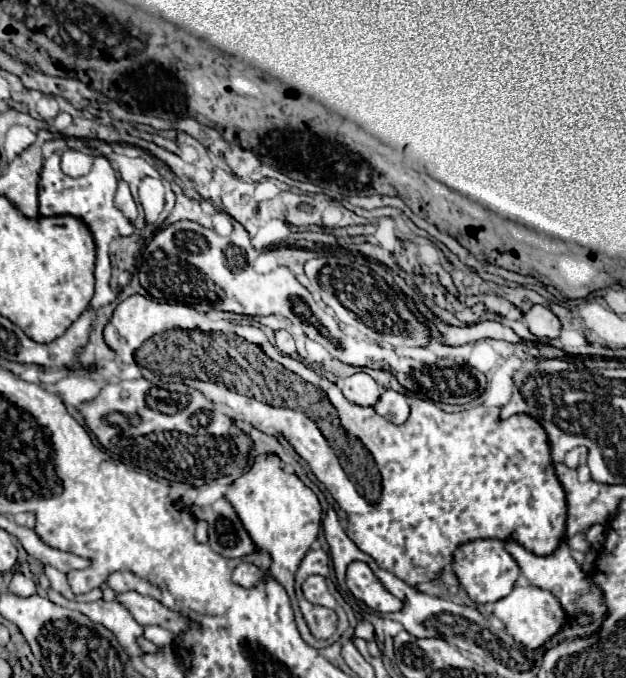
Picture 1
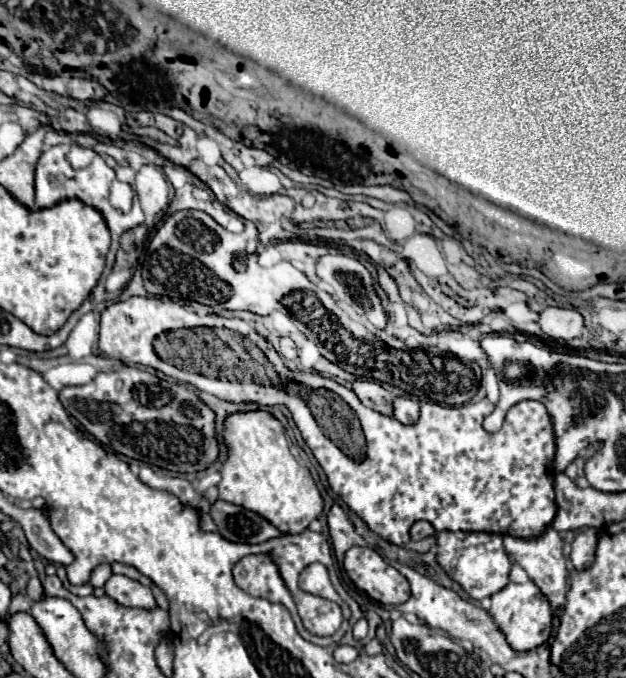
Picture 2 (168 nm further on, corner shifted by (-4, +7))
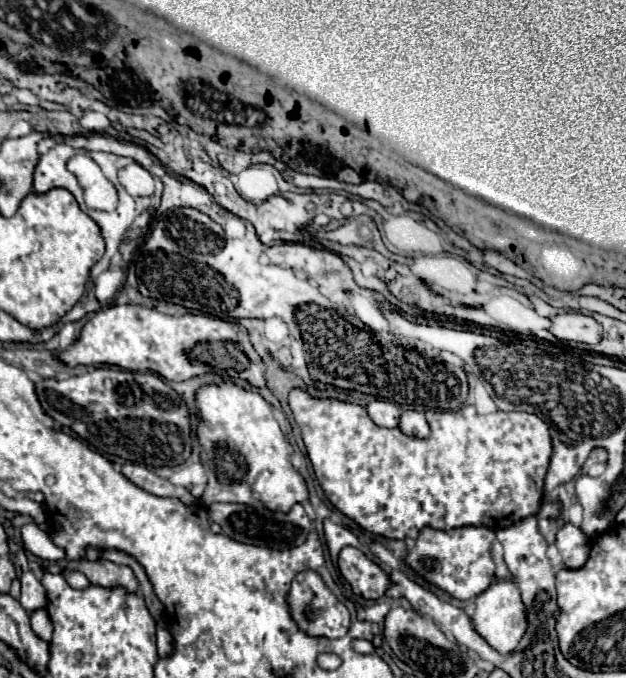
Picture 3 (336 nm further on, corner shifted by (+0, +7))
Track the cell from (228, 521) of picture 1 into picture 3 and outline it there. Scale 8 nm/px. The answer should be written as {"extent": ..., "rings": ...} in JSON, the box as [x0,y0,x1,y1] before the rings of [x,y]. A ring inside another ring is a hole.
{"extent":[208,504,312,550],"rings":[[[212,504],[208,510],[210,510],[210,518],[216,524],[220,524],[226,536],[244,544],[266,546],[272,550],[290,550],[294,546],[300,546],[302,542],[306,542],[312,530],[312,520],[306,516],[302,504],[294,504],[290,512],[278,512],[278,510],[268,510],[262,506],[248,506],[248,504]]]}

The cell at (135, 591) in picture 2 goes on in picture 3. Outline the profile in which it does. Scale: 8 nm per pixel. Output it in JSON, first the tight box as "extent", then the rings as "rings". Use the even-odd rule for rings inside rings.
{"extent":[66,560,138,592],"rings":[[[68,560],[66,568],[70,570],[80,570],[86,574],[86,578],[92,584],[98,586],[124,586],[128,592],[136,592],[138,588],[138,580],[134,576],[134,572],[128,566],[118,566],[114,562],[106,562],[106,560]]]}

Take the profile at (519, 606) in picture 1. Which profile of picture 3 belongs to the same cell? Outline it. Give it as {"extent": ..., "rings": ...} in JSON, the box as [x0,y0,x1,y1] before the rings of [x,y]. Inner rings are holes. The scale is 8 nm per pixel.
{"extent":[472,580,526,654],"rings":[[[498,580],[498,582],[492,582],[482,594],[478,594],[474,598],[476,602],[476,610],[472,614],[472,622],[474,622],[474,630],[478,630],[478,634],[494,648],[498,650],[500,654],[508,654],[512,652],[520,638],[524,636],[526,632],[526,608],[522,604],[522,598],[520,598],[520,590],[518,586],[512,582],[512,580]]]}

